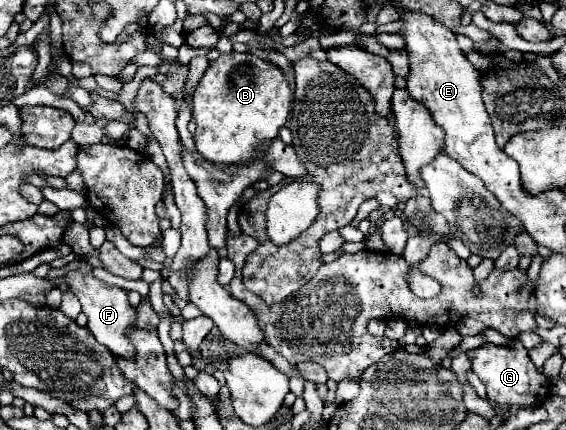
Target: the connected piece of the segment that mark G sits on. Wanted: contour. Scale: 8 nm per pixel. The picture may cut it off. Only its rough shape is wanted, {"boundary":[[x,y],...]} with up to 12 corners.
{"boundary":[[527,350],[467,352],[489,402],[535,406],[549,380]]}

